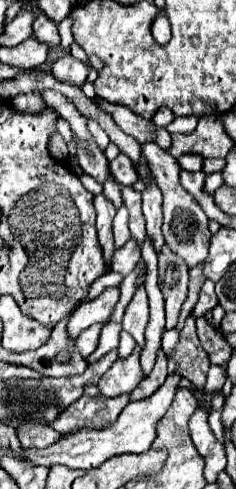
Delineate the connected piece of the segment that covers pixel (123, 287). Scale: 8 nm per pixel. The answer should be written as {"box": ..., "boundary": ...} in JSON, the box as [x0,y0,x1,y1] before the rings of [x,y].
{"box":[111,267,139,323],"boundary":[[[135,267],[133,269],[133,273],[129,273],[123,281],[121,281],[121,285],[119,285],[119,291],[121,291],[121,297],[119,297],[119,301],[117,301],[117,305],[115,305],[115,309],[113,309],[113,315],[111,315],[111,321],[115,321],[115,323],[119,323],[121,321],[121,317],[123,317],[123,311],[125,311],[125,307],[129,305],[129,301],[131,301],[131,297],[133,297],[133,293],[135,293],[135,289],[137,289],[137,277],[139,277],[139,267]]]}

